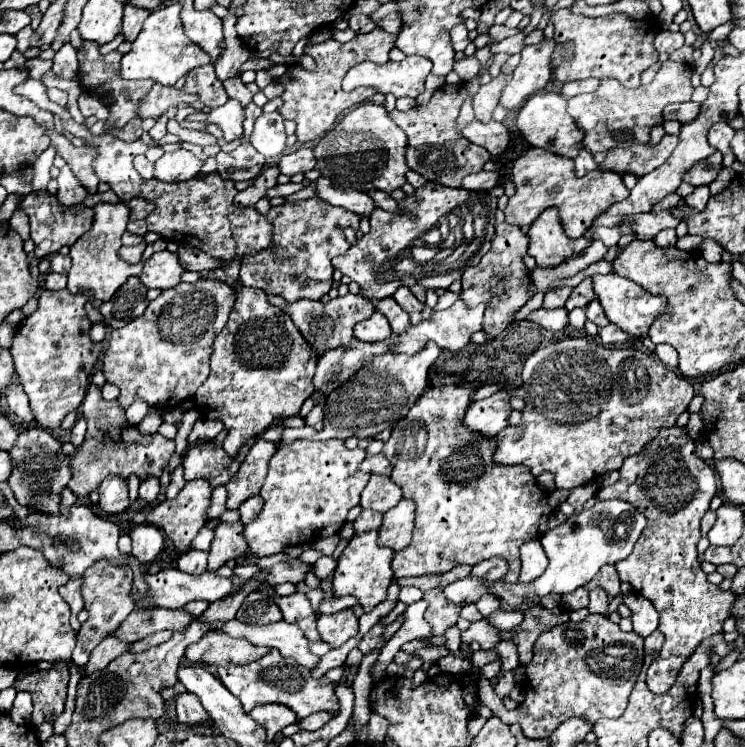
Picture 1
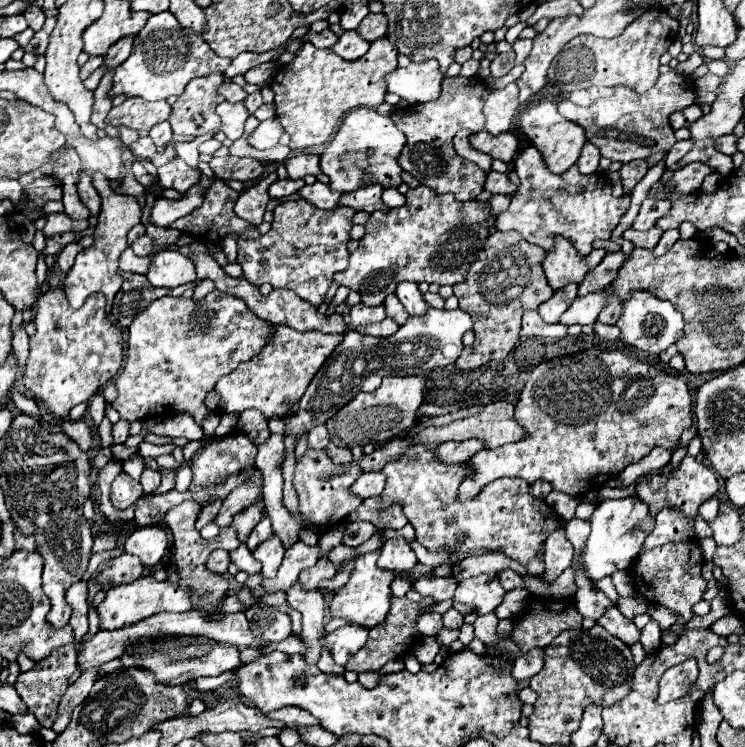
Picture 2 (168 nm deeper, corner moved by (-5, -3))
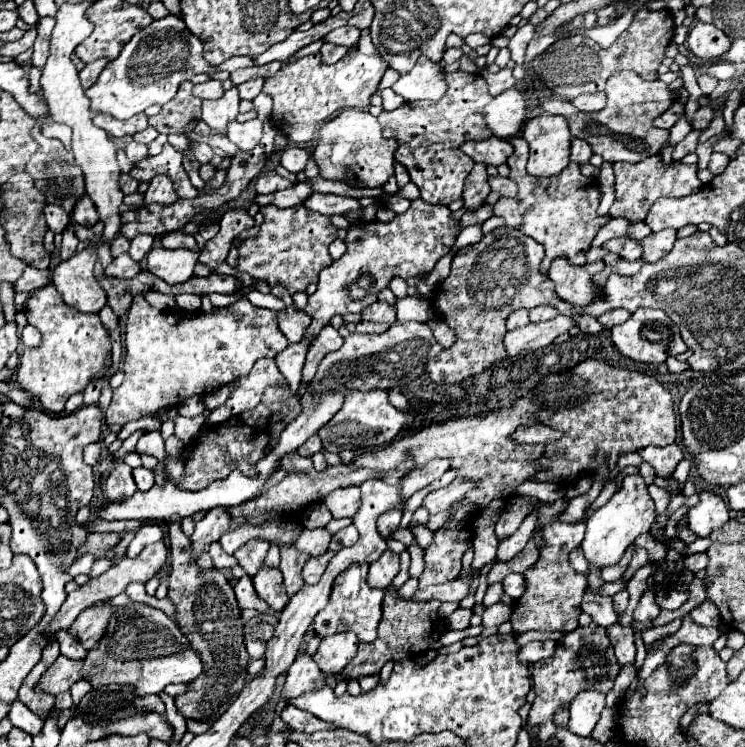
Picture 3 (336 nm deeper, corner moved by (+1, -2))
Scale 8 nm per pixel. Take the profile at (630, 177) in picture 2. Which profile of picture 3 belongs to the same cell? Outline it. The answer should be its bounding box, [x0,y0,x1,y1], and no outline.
[611,155,703,223]

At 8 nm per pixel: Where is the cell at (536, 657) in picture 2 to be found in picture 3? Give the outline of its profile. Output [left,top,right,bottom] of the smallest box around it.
[519,641,557,663]

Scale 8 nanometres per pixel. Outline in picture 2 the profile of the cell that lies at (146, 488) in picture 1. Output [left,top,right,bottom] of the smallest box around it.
[141,468,161,494]

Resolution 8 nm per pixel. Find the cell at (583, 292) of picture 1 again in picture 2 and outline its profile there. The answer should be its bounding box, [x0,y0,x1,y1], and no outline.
[579,252,625,298]

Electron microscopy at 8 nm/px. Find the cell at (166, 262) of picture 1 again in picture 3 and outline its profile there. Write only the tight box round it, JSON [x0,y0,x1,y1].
[147,247,199,285]

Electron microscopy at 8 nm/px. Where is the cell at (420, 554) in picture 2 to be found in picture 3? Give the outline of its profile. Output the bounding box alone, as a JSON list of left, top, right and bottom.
[511,523,587,633]

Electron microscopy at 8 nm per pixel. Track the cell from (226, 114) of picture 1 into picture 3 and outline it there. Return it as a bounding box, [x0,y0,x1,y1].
[203,89,239,129]

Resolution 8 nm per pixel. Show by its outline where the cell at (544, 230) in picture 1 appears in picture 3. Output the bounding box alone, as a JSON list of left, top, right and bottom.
[549,259,603,307]

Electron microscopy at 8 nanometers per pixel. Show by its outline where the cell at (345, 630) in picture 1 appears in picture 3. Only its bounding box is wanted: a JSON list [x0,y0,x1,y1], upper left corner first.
[313,633,359,673]

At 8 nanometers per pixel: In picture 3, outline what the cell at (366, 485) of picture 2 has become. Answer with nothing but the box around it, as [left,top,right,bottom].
[323,487,359,519]

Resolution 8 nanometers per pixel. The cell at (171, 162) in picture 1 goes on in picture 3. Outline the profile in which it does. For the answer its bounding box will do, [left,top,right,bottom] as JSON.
[143,175,177,207]

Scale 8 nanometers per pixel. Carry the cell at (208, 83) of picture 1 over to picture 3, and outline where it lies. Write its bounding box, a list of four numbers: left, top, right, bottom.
[149,81,201,135]

